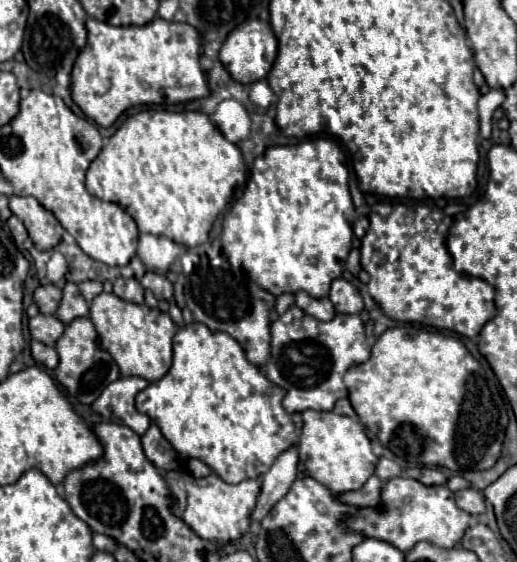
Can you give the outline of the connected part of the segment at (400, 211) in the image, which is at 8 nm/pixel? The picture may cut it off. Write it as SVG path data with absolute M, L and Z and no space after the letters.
M376 203L368 215L370 219L370 229L366 233L366 237L362 239L362 247L360 247L360 253L362 253L362 269L370 275L370 283L368 283L368 291L370 295L374 297L374 301L382 307L382 311L394 319L394 321L404 321L404 323L422 323L422 325L430 325L430 327L436 327L436 329L450 329L454 333L460 333L464 337L476 337L482 329L482 325L486 325L486 321L490 321L490 317L494 317L496 313L496 305L494 305L494 287L488 285L484 279L476 279L476 277L468 277L468 275L462 275L454 269L452 265L452 257L450 253L446 251L446 235L448 235L448 229L452 227L452 217L446 215L440 207L436 205L404 205L404 203Z

